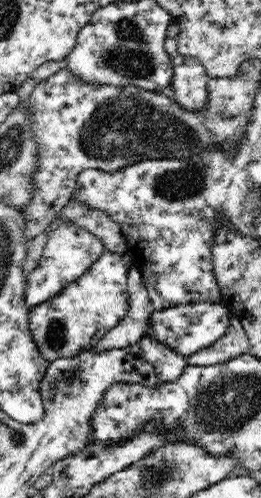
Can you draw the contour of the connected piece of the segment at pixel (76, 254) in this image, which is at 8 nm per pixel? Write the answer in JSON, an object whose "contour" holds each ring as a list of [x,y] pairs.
{"contour":[[[62,215],[55,218],[48,226],[48,241],[38,266],[27,276],[27,288],[24,294],[27,308],[32,309],[57,297],[67,284],[81,278],[84,271],[92,265],[91,262],[95,262],[95,258],[105,250],[104,244],[94,234],[64,220]]]}

